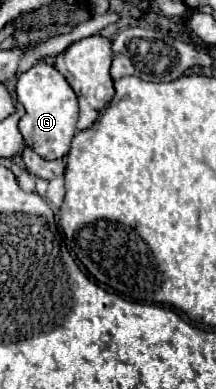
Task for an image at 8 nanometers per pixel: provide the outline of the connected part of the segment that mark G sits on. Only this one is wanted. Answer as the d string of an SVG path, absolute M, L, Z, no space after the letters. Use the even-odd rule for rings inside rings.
M38 60L30 70L18 76L16 94L18 102L26 108L26 116L20 120L20 132L26 144L46 160L64 158L64 154L70 150L70 142L76 134L78 122L76 94L66 82L66 78L52 64Z

